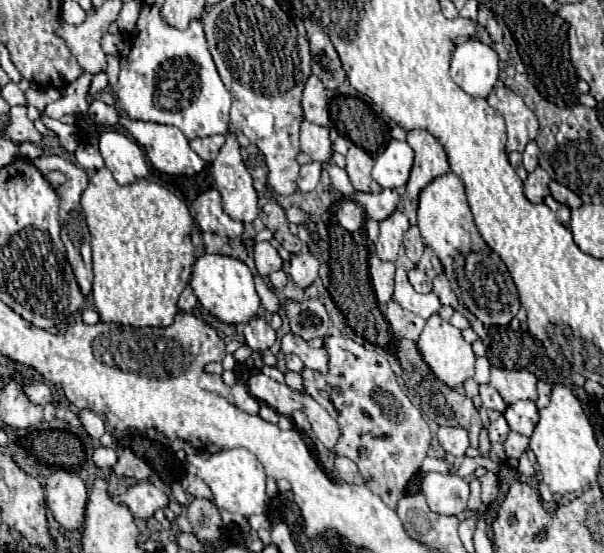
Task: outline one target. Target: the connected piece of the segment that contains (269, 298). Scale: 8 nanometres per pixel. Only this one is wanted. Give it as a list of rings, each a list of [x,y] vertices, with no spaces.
[[[256,275],[254,281],[256,281],[256,291],[258,291],[258,295],[260,295],[260,301],[262,301],[264,309],[270,311],[270,313],[276,313],[276,311],[278,311],[278,299],[276,299],[276,295],[266,287],[266,283],[262,281],[260,275]]]

